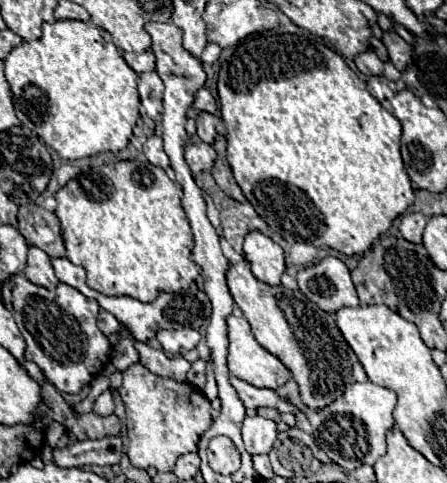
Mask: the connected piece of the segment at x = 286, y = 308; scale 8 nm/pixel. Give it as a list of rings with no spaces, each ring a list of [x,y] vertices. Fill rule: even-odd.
[[[247,260],[229,266],[227,284],[235,304],[243,310],[245,318],[249,320],[257,342],[267,352],[277,356],[291,372],[293,380],[299,386],[301,400],[305,406],[313,410],[323,410],[343,394],[347,382],[367,380],[361,362],[357,360],[355,352],[349,348],[341,330],[337,328],[335,316],[323,312],[303,292],[285,288],[285,292],[281,292],[281,306],[277,306],[279,302],[275,288],[259,282],[253,276]]]

